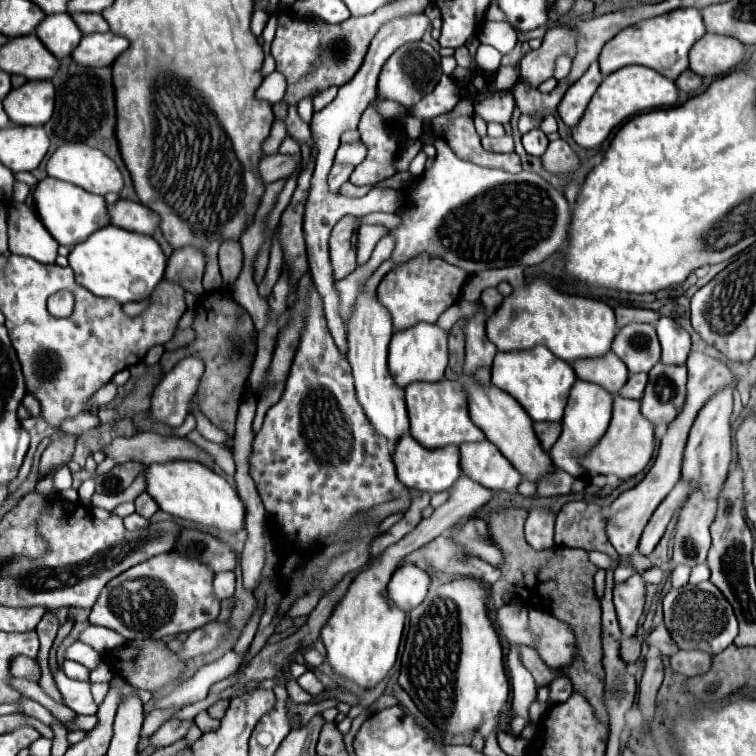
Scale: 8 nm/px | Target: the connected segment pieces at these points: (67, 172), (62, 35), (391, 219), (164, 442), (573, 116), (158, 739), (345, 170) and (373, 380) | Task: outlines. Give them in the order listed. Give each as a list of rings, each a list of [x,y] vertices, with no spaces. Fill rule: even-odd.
[[[68,143],[54,151],[54,155],[46,163],[46,171],[50,177],[56,177],[60,181],[68,181],[72,185],[78,185],[90,193],[106,195],[106,193],[120,193],[124,189],[124,177],[118,171],[116,163],[104,155],[100,149],[94,149],[90,145],[82,143]]]
[[[70,13],[48,15],[44,23],[36,27],[36,35],[46,47],[50,47],[52,55],[56,55],[58,59],[68,57],[82,39],[82,31],[76,27]]]
[[[370,213],[369,216],[361,218],[361,224],[382,224],[388,229],[394,229],[401,223],[401,219],[396,214]]]
[[[136,433],[134,437],[118,437],[104,449],[106,457],[114,457],[118,463],[140,461],[144,465],[168,463],[168,461],[198,461],[206,467],[214,467],[214,459],[198,445],[180,437],[166,437],[158,433]]]
[[[592,63],[588,67],[588,71],[576,83],[572,83],[570,89],[566,91],[564,99],[558,105],[558,115],[570,129],[580,123],[580,119],[600,83],[602,83],[600,67],[598,67],[598,63]]]
[[[172,719],[172,721],[166,721],[166,723],[150,737],[150,745],[152,745],[154,749],[162,749],[162,747],[168,747],[168,745],[180,741],[180,739],[186,735],[190,723],[192,723],[192,721],[174,721],[174,719]]]
[[[334,165],[332,167],[332,171],[328,175],[328,189],[332,195],[336,195],[340,191],[342,183],[348,181],[350,173],[352,173],[352,167],[348,167],[348,165]]]
[[[362,289],[348,325],[348,355],[346,357],[352,367],[358,403],[362,405],[376,435],[386,437],[386,441],[394,447],[394,443],[398,443],[398,439],[408,433],[410,425],[408,425],[408,413],[404,403],[404,389],[394,385],[386,367],[388,343],[392,335],[394,335],[394,329],[392,329],[392,319],[388,311],[378,303],[376,295],[368,295]]]

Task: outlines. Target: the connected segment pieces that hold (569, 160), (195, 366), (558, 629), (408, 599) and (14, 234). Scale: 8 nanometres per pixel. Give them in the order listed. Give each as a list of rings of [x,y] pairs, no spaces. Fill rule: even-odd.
[[[558,139],[548,145],[548,151],[542,155],[542,163],[546,171],[560,175],[560,173],[572,173],[580,161],[568,143]]]
[[[184,357],[166,373],[152,393],[150,419],[168,427],[180,427],[188,415],[188,401],[196,393],[196,383],[204,373],[204,363],[194,357]]]
[[[532,607],[528,627],[534,637],[534,649],[544,663],[558,663],[558,667],[564,667],[572,661],[576,651],[574,635],[566,623],[544,609]]]
[[[400,565],[388,583],[388,597],[404,613],[410,613],[428,595],[428,583],[430,577],[424,569],[416,565]]]
[[[12,203],[8,211],[10,253],[32,257],[40,263],[56,261],[56,239],[46,231],[38,215],[24,203]]]

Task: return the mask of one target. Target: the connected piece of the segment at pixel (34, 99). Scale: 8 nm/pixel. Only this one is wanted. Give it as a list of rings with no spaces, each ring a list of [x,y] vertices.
[[[28,81],[4,97],[4,111],[16,125],[44,125],[54,113],[54,85]]]

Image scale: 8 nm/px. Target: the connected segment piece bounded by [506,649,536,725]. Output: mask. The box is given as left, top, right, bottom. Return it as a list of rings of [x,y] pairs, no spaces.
[[[514,649],[506,657],[506,665],[510,671],[510,685],[512,685],[512,709],[518,717],[524,717],[528,721],[528,725],[532,725],[528,711],[536,699],[534,677],[530,675],[528,669],[524,669],[524,665],[520,663],[518,653]]]

